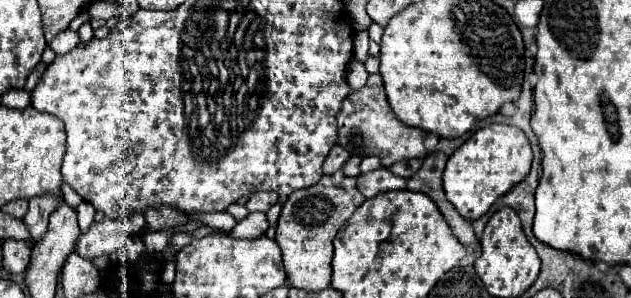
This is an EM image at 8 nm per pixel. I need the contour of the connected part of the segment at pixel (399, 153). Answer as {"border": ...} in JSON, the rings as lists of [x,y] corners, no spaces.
{"border":[[[372,74],[368,76],[368,82],[364,88],[352,92],[344,104],[342,110],[336,116],[338,120],[338,144],[348,148],[350,154],[354,156],[378,156],[384,166],[392,166],[398,160],[408,160],[408,158],[426,158],[430,152],[424,148],[424,136],[426,132],[422,128],[412,128],[400,122],[386,98],[384,86],[382,86],[382,76]]]}

